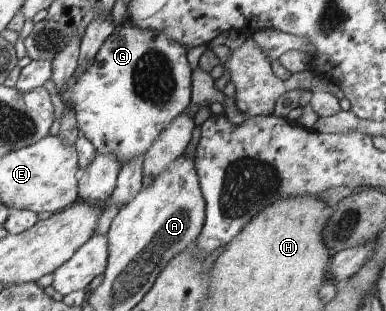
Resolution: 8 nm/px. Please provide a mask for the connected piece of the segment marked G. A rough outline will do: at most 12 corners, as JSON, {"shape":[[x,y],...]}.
{"shape":[[123,23],[59,96],[100,154],[190,104],[186,48]]}

